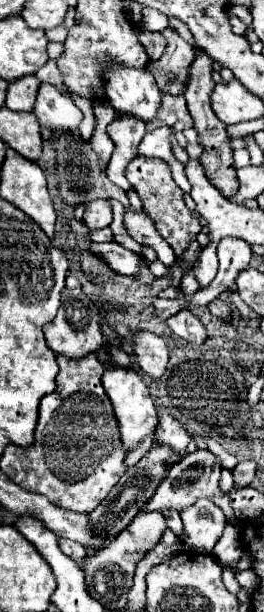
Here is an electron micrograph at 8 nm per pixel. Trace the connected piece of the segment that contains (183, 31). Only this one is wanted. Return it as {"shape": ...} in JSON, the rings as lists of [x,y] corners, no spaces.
{"shape":[[[169,18],[169,26],[175,28],[175,30],[179,32],[179,36],[181,36],[187,44],[195,46],[195,42],[193,42],[193,38],[191,38],[191,30],[187,30],[187,26],[185,26],[183,22],[179,22],[179,20],[175,20],[175,18]]]}

